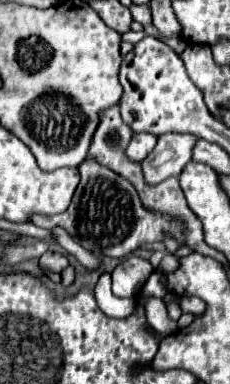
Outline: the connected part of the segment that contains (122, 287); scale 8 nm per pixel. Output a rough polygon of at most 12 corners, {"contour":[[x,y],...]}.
{"contour":[[139,256],[113,270],[113,294],[127,298],[151,276],[153,266]]}

